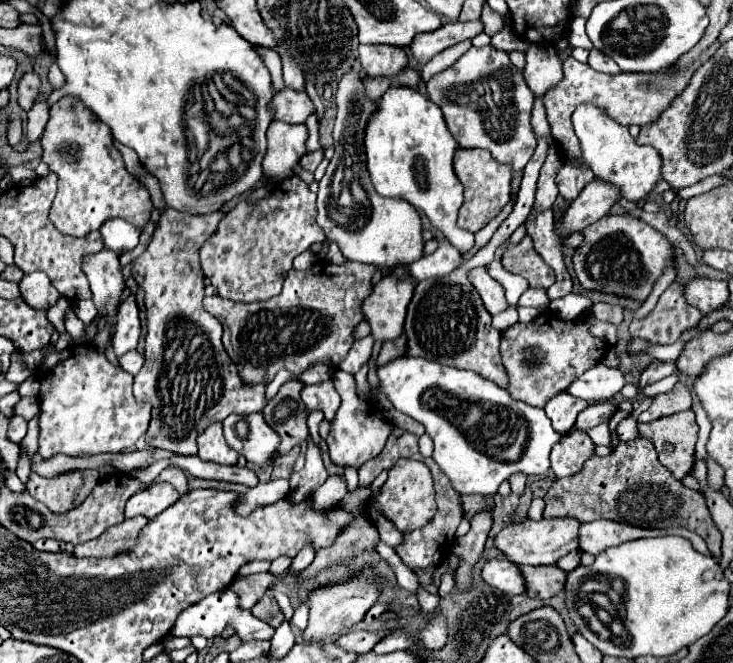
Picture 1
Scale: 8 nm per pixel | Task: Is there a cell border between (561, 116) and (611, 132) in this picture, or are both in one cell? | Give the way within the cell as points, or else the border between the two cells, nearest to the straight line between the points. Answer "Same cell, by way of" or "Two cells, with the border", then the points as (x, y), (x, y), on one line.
Two cells, with the border (581, 152), (571, 121), (573, 111), (580, 104), (595, 104), (599, 109), (605, 111), (613, 121), (619, 123), (619, 125), (628, 126)

